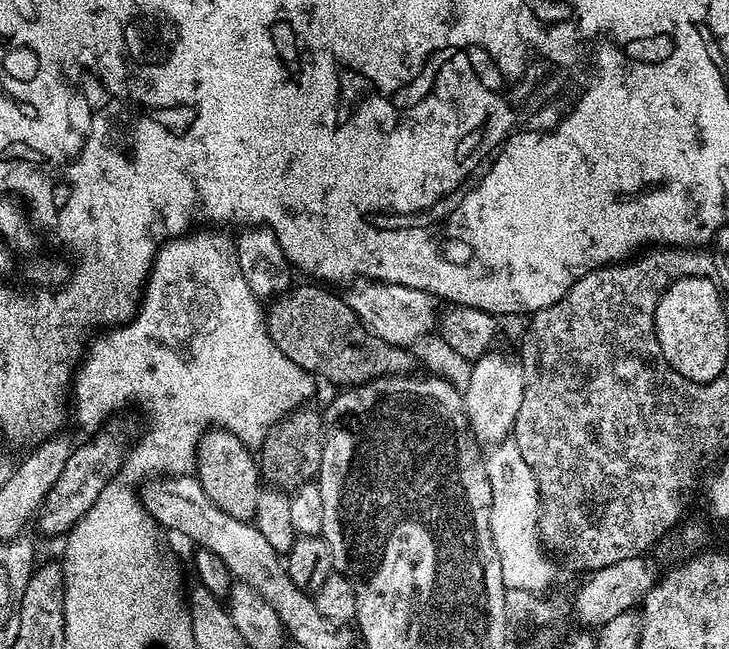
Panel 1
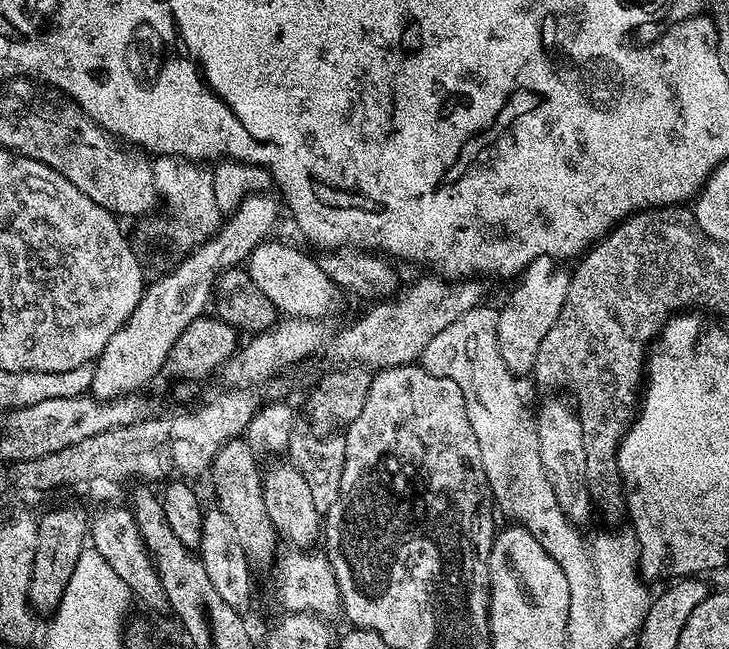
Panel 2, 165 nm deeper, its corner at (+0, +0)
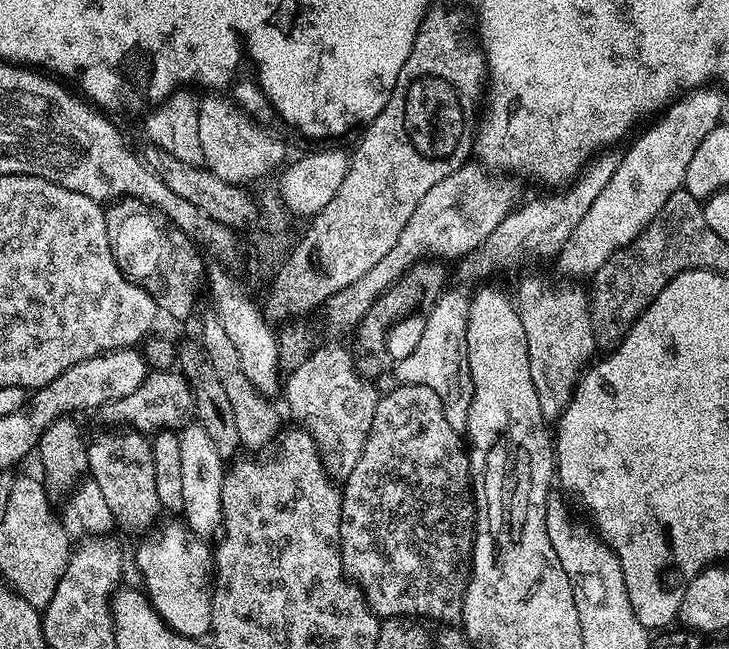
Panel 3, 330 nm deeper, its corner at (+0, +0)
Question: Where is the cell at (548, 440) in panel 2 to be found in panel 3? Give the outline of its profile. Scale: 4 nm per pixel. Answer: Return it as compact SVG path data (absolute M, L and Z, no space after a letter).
M524 276L514 292L514 303L526 330L526 346L530 354L530 378L538 390L538 406L542 406L544 419L559 421L570 402L582 369L593 359L592 351L598 348L592 332L589 293L579 288L579 283L568 278L551 280L548 276Z

